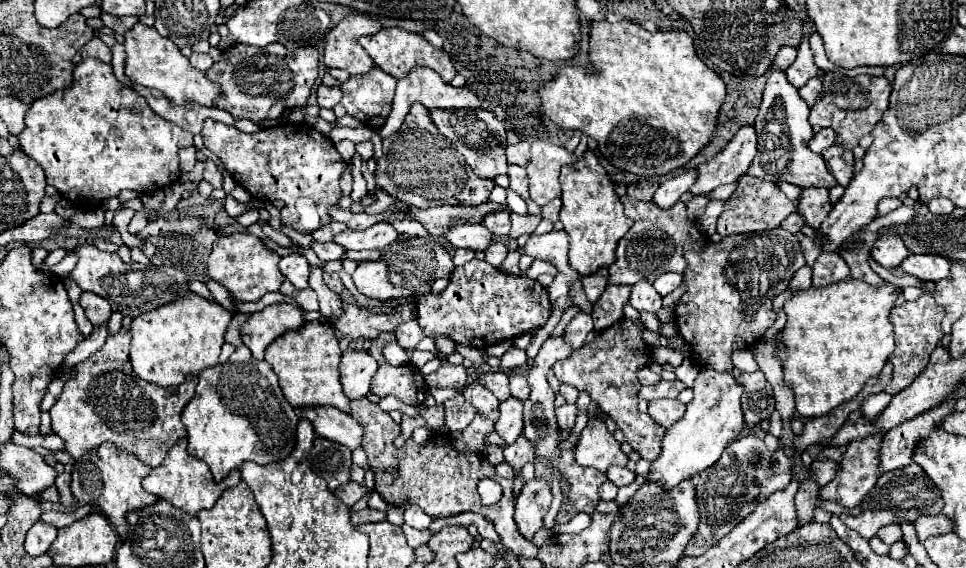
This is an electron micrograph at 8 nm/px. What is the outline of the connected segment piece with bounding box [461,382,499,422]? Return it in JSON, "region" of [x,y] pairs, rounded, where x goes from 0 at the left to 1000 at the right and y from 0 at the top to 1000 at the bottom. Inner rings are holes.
{"region":[[[488,673],[481,680],[481,687],[477,690],[481,697],[481,704],[486,704],[492,722],[494,722],[494,732],[498,736],[506,736],[508,743],[514,743],[514,732],[517,732],[517,704],[496,673]]]}

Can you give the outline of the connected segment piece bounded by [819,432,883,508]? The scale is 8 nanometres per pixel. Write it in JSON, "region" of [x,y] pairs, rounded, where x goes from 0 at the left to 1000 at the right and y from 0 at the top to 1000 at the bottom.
{"region":[[[908,761],[908,768],[898,768],[895,775],[881,778],[871,810],[871,831],[866,831],[866,838],[858,852],[854,852],[854,859],[848,863],[848,873],[852,880],[864,880],[875,894],[883,894],[891,887],[893,873],[904,863],[904,856],[908,852],[908,842],[912,838],[912,817],[910,817],[912,775],[914,775],[914,764]]]}

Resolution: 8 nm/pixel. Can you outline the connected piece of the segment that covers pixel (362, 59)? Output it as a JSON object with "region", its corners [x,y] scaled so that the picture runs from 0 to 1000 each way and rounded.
{"region":[[[378,25],[357,28],[343,56],[336,63],[334,109],[339,120],[353,120],[361,130],[378,130],[388,113],[382,95],[372,81],[370,67],[376,60],[390,60],[394,39]]]}

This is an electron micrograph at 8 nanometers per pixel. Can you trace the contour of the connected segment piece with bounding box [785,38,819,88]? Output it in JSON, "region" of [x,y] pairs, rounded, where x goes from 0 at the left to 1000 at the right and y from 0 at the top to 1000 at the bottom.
{"region":[[[831,67],[827,85],[825,85],[825,106],[813,123],[815,130],[815,141],[823,151],[823,155],[829,155],[831,148],[835,148],[835,141],[840,141],[842,134],[848,130],[846,116],[844,116],[844,106],[842,106],[842,92],[837,85],[837,74]]]}

